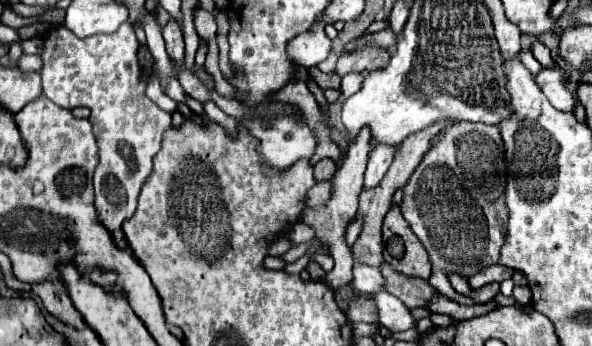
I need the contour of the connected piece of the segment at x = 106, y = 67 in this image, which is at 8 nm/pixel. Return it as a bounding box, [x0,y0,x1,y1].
[40,22,172,234]

